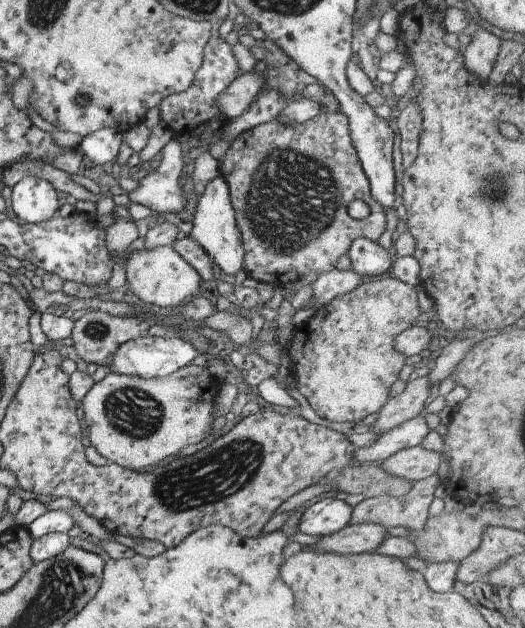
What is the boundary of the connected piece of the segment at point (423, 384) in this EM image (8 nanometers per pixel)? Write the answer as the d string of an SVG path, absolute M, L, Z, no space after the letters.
M424 376L408 380L402 392L388 399L379 408L375 422L365 429L377 435L379 432L389 431L404 421L413 419L424 406L430 388L430 381Z

